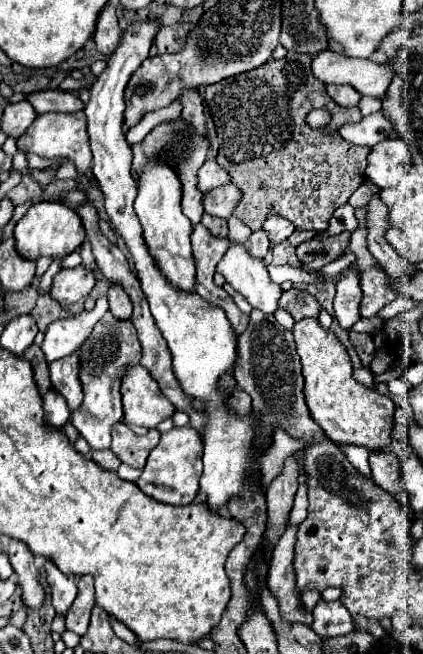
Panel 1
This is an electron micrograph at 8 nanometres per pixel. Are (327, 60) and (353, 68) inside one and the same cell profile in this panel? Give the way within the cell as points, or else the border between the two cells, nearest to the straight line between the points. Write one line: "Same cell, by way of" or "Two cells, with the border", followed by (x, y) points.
Same cell, by way of (324, 67)

